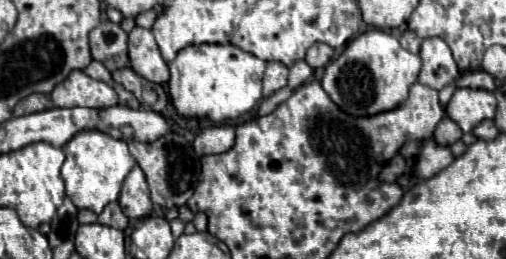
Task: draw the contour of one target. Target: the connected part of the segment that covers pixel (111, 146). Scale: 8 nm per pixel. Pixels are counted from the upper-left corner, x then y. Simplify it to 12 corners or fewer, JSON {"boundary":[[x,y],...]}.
{"boundary":[[94,129],[62,149],[65,197],[100,213],[136,163]]}

